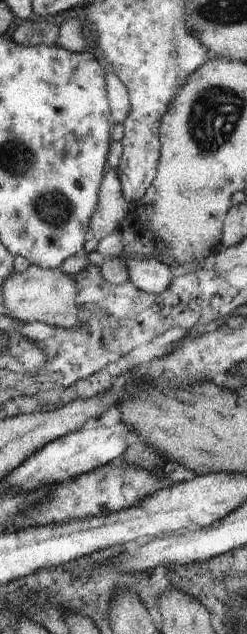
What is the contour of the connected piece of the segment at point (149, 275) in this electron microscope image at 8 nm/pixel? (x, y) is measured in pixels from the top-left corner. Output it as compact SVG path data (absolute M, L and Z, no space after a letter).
M121 256L126 264L129 280L139 290L161 294L171 284L171 268L153 257Z

